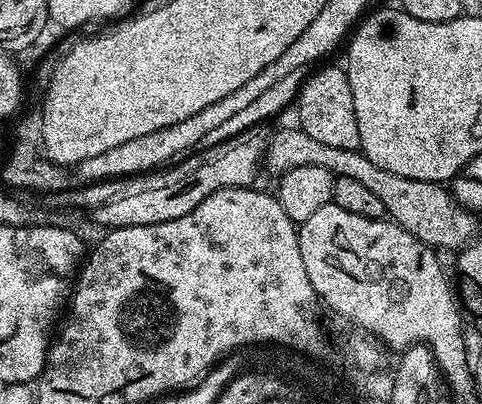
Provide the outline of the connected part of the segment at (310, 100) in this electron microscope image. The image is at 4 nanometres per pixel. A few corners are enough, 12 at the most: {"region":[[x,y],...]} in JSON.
{"region":[[344,68],[300,86],[299,128],[327,147],[360,149]]}

